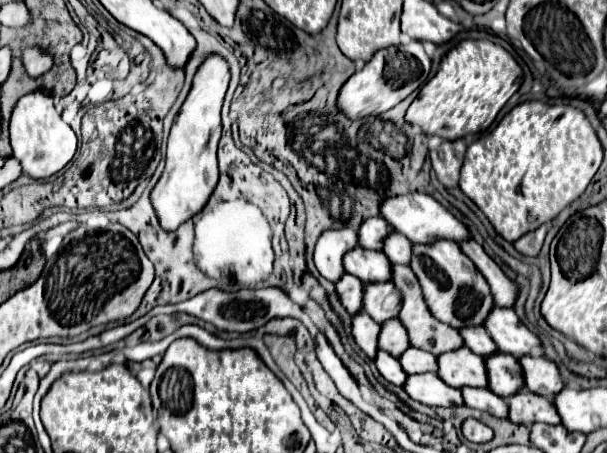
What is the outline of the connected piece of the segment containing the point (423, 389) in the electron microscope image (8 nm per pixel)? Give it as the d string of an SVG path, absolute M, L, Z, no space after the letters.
M411 374L403 390L425 406L459 406L463 404L461 392L447 386L437 374Z

